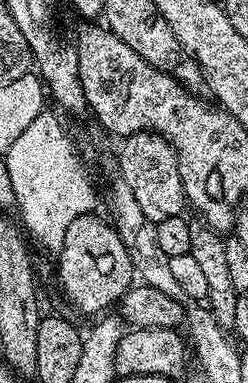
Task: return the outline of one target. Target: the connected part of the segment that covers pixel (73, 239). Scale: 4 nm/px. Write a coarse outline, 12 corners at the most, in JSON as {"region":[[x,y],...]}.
{"region":[[115,225],[66,228],[60,286],[84,314],[115,307],[134,282]]}

